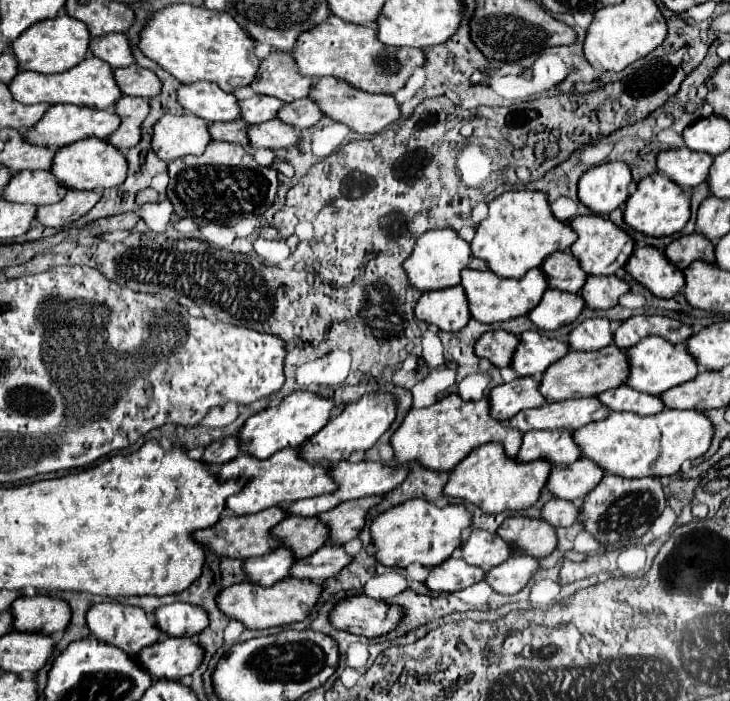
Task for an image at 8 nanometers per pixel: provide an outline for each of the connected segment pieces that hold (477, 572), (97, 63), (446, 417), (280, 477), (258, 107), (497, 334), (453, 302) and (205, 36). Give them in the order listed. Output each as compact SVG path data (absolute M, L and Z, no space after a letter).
M451 556L443 564L429 570L425 586L433 592L459 592L475 582L483 580L483 570L477 566L469 566L463 558Z
M87 58L81 64L73 66L67 72L61 74L39 74L39 72L19 72L11 84L9 90L15 100L21 100L21 104L77 104L77 106L89 106L89 108L99 108L99 110L109 110L113 104L121 98L121 90L117 88L117 82L113 80L113 68L105 64L101 58Z
M447 394L429 408L411 408L401 426L391 436L395 460L399 464L419 462L423 468L437 468L437 472L453 470L473 448L497 442L503 444L505 456L513 458L521 446L521 432L497 422L489 416L487 398L479 402L465 402L457 394Z
M297 448L279 450L277 454L273 454L271 458L265 458L265 460L259 460L259 458L253 458L247 454L239 454L221 466L221 470L217 472L217 478L221 482L245 478L241 492L229 496L225 502L225 508L229 512L233 512L235 516L255 514L265 508L271 508L271 506L285 506L285 504L291 504L301 498L313 498L323 492L333 492L337 488L335 482L327 476L327 464L309 464L309 462L301 460Z
M255 94L247 100L241 100L241 116L247 124L261 124L265 120L273 120L277 118L277 112L285 106L281 104L281 100L271 98L271 96L261 96Z
M505 330L485 332L475 344L475 354L479 358L487 358L497 368L503 368L503 366L509 366L517 342L519 342L517 336Z
M453 286L449 290L425 292L415 306L415 316L427 324L435 324L439 330L459 332L471 320L465 290Z
M169 4L153 14L141 32L139 48L183 84L209 80L225 92L251 84L261 66L261 60L253 52L255 40L249 38L229 14L191 4Z

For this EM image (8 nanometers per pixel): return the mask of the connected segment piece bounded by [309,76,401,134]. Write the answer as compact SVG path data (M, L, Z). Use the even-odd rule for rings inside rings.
M331 76L319 78L309 94L319 108L323 110L325 116L331 116L337 122L347 124L351 130L359 134L377 134L385 126L397 122L401 118L401 108L397 100L391 94L371 94L371 92L361 92L359 88L351 88L351 84L345 84L345 80L331 80Z

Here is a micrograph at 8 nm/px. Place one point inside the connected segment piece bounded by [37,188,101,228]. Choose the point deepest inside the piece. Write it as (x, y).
(74, 204)

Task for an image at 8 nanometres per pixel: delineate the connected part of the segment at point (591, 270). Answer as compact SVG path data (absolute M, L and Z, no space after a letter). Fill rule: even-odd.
M595 214L593 216L577 216L571 220L571 228L579 236L577 242L571 246L571 254L579 260L581 270L587 272L589 276L591 274L597 274L597 276L615 274L619 268L625 266L627 258L633 252L633 246L635 246L633 238L603 216L595 216Z

